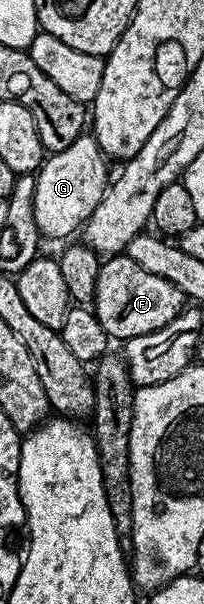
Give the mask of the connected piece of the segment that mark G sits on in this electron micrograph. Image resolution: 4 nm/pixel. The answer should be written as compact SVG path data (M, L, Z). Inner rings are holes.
M84 133L63 151L50 154L42 162L35 179L35 223L44 238L61 239L77 232L101 202L108 186L108 160L92 134Z

